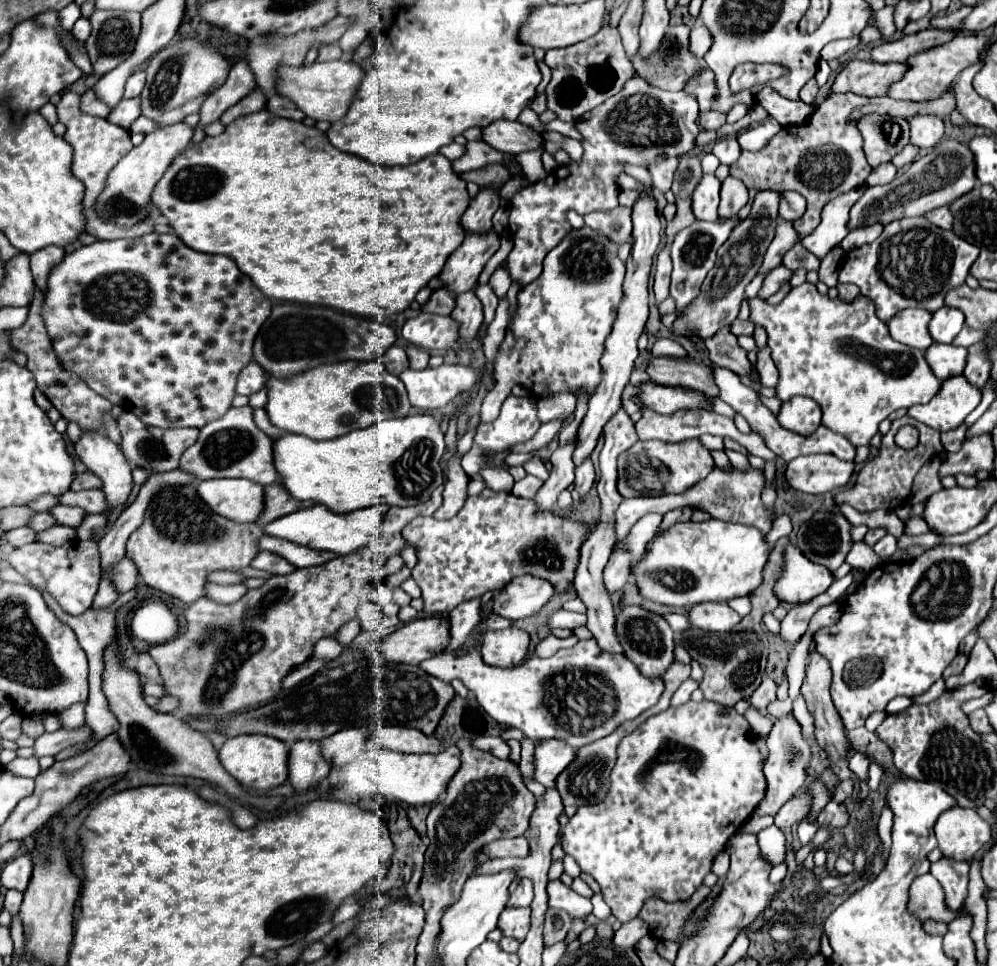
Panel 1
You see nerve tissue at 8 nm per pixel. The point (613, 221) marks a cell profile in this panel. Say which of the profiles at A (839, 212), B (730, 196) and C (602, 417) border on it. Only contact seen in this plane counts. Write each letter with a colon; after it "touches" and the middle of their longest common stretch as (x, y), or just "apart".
A: apart
B: apart
C: touches (631, 223)

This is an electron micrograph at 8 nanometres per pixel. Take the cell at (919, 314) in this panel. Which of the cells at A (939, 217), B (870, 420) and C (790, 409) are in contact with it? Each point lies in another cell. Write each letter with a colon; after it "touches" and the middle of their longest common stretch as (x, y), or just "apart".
A: apart
B: touches (900, 341)
C: apart

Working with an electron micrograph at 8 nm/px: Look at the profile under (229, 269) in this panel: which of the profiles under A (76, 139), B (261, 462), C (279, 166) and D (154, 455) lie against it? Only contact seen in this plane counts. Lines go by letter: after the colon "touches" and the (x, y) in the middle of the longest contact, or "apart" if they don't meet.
A: touches (114, 239)
B: touches (215, 418)
C: touches (232, 260)
D: touches (157, 426)

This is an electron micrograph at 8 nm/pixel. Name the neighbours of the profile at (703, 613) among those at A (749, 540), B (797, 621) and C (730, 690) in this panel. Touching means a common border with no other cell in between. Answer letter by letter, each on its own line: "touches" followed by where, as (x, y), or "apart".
A: touches (706, 601)
B: apart
C: touches (716, 631)

